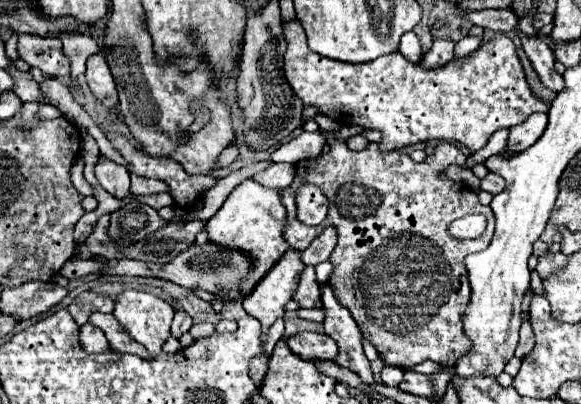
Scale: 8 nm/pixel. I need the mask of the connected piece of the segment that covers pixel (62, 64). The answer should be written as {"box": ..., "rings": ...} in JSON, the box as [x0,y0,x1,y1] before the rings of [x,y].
{"box":[18,34,70,78],"rings":[[[20,34],[18,56],[30,68],[40,68],[44,74],[50,74],[54,78],[70,74],[70,64],[62,52],[62,40],[58,38]]]}

